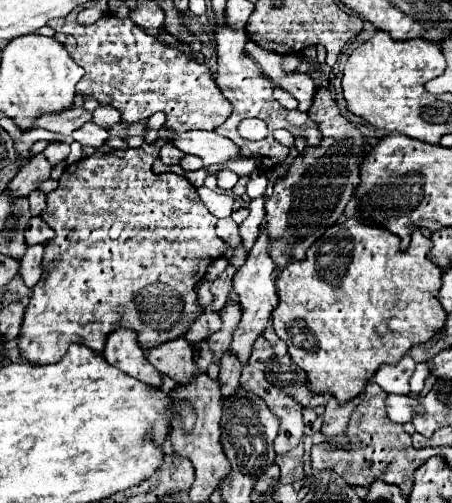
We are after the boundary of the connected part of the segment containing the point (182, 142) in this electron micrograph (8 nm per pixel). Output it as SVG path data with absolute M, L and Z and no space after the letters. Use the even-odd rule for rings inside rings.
M183 132L175 136L175 140L171 136L169 142L185 154L199 156L203 160L203 166L223 164L241 158L239 148L235 148L229 138L219 136L217 132Z

